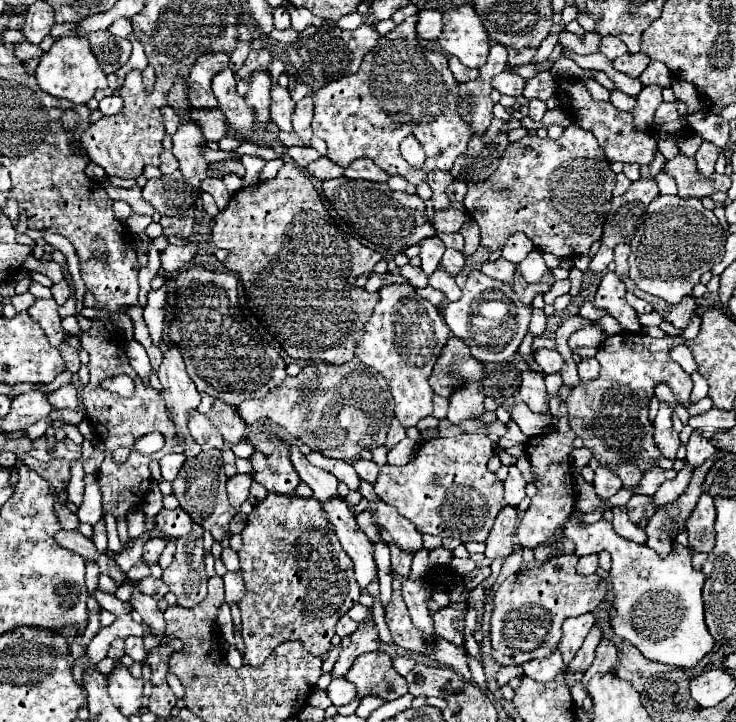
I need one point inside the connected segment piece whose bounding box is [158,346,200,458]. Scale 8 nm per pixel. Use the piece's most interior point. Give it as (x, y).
(180, 394)

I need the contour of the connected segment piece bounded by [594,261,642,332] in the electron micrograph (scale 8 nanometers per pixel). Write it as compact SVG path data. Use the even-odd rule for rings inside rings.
M612 261L608 267L608 274L602 278L598 292L596 292L596 300L594 306L600 310L606 310L610 316L614 316L618 320L618 324L622 326L624 332L640 332L642 324L638 322L638 314L636 310L626 302L626 286L624 282L614 274L616 264Z

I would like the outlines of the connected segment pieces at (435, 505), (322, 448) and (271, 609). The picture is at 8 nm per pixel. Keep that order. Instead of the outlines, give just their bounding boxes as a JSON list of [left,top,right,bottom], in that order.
[[374,432,504,542],[238,358,394,462],[238,494,360,666]]

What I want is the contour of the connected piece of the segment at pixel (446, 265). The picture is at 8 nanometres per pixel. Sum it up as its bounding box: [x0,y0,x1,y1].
[440,248,464,276]

